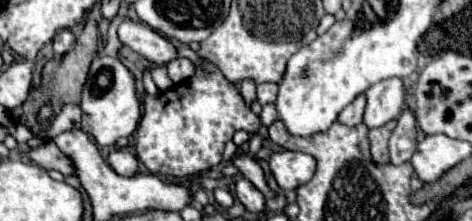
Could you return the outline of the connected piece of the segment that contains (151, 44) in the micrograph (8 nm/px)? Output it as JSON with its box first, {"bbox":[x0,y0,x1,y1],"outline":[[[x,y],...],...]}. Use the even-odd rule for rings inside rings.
{"bbox":[119,20,177,64],"outline":[[[135,20],[121,22],[119,40],[153,64],[167,64],[169,60],[177,58],[175,46],[143,22],[135,22]]]}

